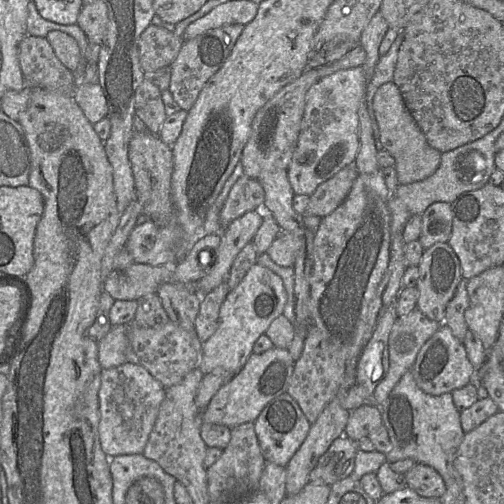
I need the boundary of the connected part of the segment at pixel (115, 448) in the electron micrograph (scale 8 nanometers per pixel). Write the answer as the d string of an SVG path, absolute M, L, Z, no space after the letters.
M124 364L102 369L99 398L99 437L103 452L109 457L142 454L156 421L165 388L142 366Z

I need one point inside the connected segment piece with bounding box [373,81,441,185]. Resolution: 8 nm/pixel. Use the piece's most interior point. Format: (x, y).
(415, 160)

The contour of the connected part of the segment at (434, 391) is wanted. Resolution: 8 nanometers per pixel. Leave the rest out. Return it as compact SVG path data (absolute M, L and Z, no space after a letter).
M444 322L421 347L411 371L417 386L433 396L451 393L475 380L475 368L467 357L463 343Z

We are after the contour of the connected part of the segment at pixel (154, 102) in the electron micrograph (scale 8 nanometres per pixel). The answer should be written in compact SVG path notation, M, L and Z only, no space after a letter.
M148 76L136 91L135 114L142 120L148 131L159 134L166 119L162 93Z

